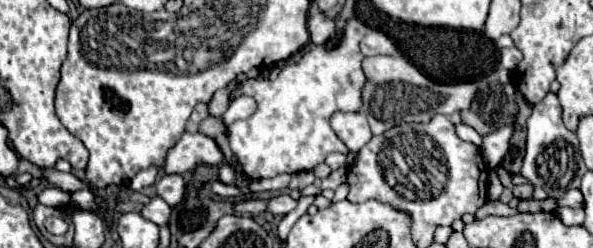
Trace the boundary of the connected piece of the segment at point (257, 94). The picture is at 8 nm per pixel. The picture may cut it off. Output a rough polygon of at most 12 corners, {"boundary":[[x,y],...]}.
{"boundary":[[352,19],[274,81],[246,79],[256,111],[228,127],[250,179],[310,171],[348,153],[334,111],[360,109]]}

